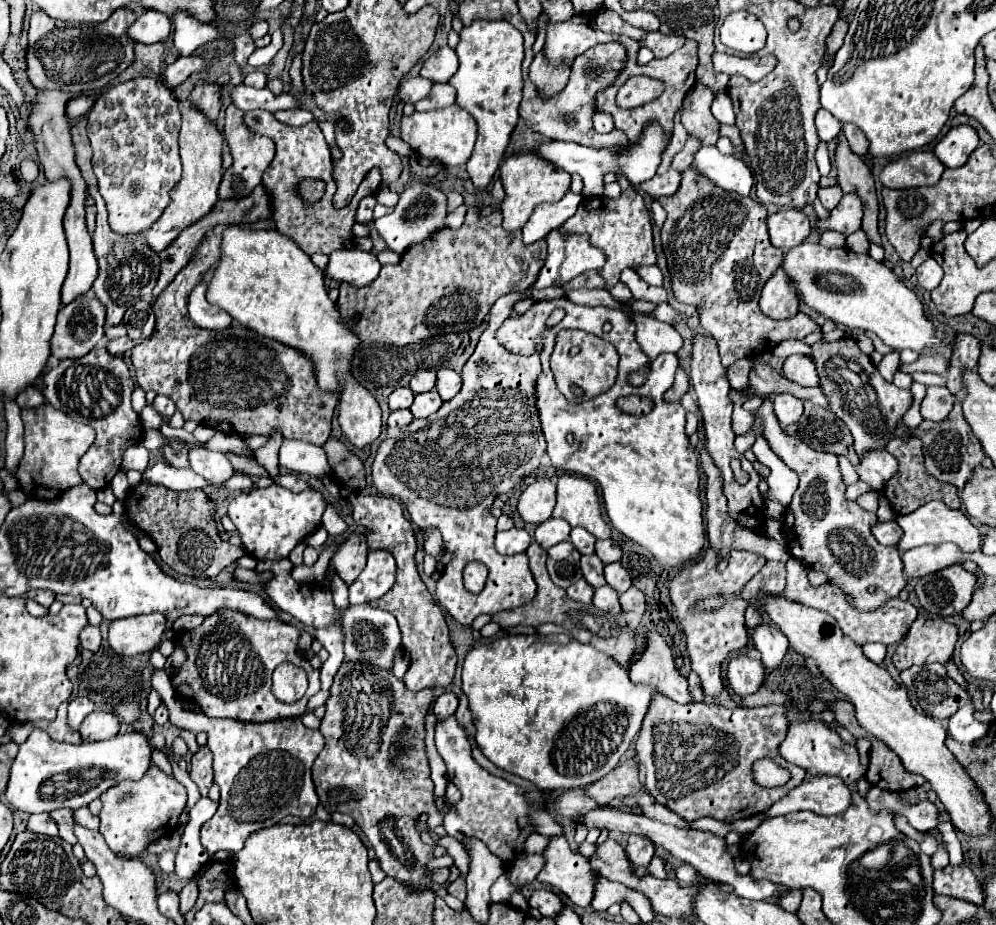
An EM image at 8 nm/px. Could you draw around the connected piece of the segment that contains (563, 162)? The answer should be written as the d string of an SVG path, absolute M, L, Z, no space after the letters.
M649 120L639 136L639 142L629 144L629 146L611 146L611 148L589 148L589 146L581 146L581 144L571 144L571 142L549 142L549 144L541 144L539 148L535 148L535 152L541 158L549 158L555 166L563 168L569 174L579 174L583 180L583 192L581 196L591 200L591 198L599 198L603 196L603 176L607 172L613 174L621 174L625 176L631 184L641 184L645 180L651 180L661 164L661 154L663 150L669 146L671 142L671 134L667 134L659 122Z

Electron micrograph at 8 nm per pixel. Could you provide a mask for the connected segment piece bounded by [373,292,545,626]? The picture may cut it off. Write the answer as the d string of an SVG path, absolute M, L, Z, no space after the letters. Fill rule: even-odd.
M515 292L499 298L491 306L487 330L463 366L461 392L449 402L443 402L429 418L413 420L399 440L385 440L373 462L377 490L383 496L399 496L419 528L439 528L444 552L454 553L437 582L435 598L465 626L471 626L479 614L493 616L529 604L537 590L526 553L505 556L495 550L497 519L489 514L493 500L501 492L509 492L523 476L531 474L545 454L545 438L539 426L533 390L541 366L539 356L515 356L495 340L497 328L511 316L513 304L523 298L523 294ZM471 560L479 560L489 568L491 588L485 584L479 594L467 592L461 582L461 572Z

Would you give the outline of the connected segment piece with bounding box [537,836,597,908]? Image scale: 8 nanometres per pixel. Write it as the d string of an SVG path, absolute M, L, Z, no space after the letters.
M553 836L543 854L547 854L547 868L543 868L537 880L559 888L573 904L587 908L593 900L597 882L597 874L591 870L589 860L573 852L563 836Z

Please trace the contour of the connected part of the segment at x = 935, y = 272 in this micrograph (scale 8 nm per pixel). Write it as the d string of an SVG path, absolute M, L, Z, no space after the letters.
M933 258L925 260L925 262L917 268L917 280L919 280L919 284L921 284L925 290L937 288L939 282L941 282L941 278L943 278L943 268L941 268Z

